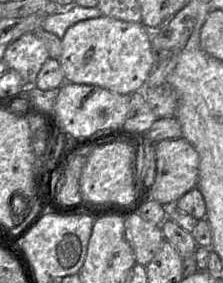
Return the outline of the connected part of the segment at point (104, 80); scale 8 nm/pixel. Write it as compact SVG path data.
M100 17L78 21L61 40L59 59L67 82L98 85L111 91L131 95L143 90L154 61L149 29L140 22Z

